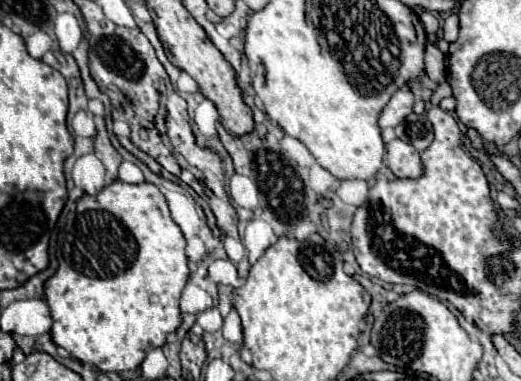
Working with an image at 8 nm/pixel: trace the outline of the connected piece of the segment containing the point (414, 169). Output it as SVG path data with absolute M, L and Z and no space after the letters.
M392 140L386 152L386 164L398 178L420 178L424 166L420 164L420 152L412 144L402 140Z

